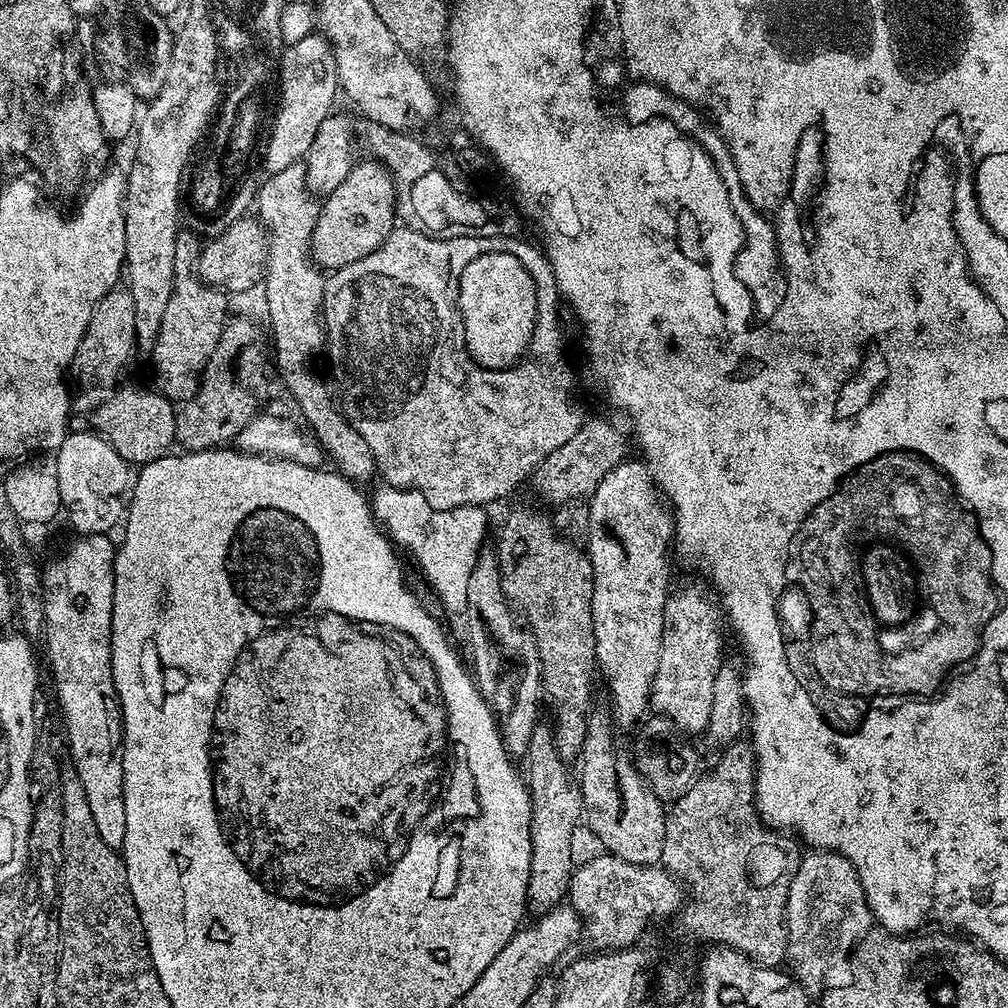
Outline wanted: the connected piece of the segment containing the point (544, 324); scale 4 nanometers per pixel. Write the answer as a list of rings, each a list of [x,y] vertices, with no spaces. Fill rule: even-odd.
[[[403,226],[392,229],[392,233],[374,250],[374,254],[366,254],[366,258],[358,258],[358,262],[350,262],[350,266],[335,269],[324,282],[324,306],[322,309],[322,327],[326,337],[326,360],[332,363],[332,372],[336,375],[338,392],[338,407],[344,414],[344,419],[354,426],[370,442],[372,453],[376,459],[379,475],[385,485],[392,485],[400,489],[420,491],[426,501],[440,511],[448,511],[452,507],[470,507],[472,505],[489,506],[495,500],[508,496],[520,483],[527,481],[536,471],[543,460],[558,446],[570,442],[574,434],[583,426],[586,416],[580,413],[572,391],[576,388],[576,376],[572,373],[572,364],[568,361],[568,344],[564,341],[564,324],[562,322],[562,297],[558,285],[552,288],[552,316],[544,316],[544,280],[540,274],[550,274],[552,267],[547,256],[539,247],[527,244],[524,238],[517,239],[511,246],[510,252],[520,260],[522,266],[533,279],[533,286],[537,296],[536,334],[532,337],[530,351],[519,362],[509,368],[483,368],[469,356],[464,342],[463,318],[460,316],[459,280],[464,268],[489,247],[490,241],[477,236],[459,236],[449,240],[439,240],[426,234],[418,234],[414,230]],[[549,328],[552,336],[541,336]]]

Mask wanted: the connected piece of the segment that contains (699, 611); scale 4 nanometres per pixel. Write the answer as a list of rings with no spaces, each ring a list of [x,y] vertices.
[[[688,584],[685,588],[680,588],[669,595],[668,601],[664,603],[664,629],[662,630],[662,654],[658,654],[658,674],[654,674],[652,679],[652,695],[650,697],[650,708],[655,715],[665,716],[676,728],[676,731],[685,737],[693,738],[699,734],[707,733],[708,723],[710,722],[710,702],[714,702],[714,678],[718,674],[722,657],[720,657],[720,620],[722,624],[722,612],[718,607],[717,601],[712,600],[696,584]]]

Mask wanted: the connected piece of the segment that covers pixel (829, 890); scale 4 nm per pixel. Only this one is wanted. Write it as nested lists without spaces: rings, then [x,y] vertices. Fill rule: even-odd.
[[[827,850],[809,851],[801,859],[800,869],[790,882],[784,921],[788,931],[787,967],[796,983],[809,994],[819,993],[825,987],[824,975],[832,959],[843,952],[851,953],[874,924],[854,866],[839,852]]]

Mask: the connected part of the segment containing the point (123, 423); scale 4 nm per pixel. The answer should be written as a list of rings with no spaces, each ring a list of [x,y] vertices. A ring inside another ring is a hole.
[[[119,385],[92,413],[93,429],[132,466],[156,461],[171,449],[169,446],[175,441],[175,405],[160,393],[152,392],[138,386]]]

